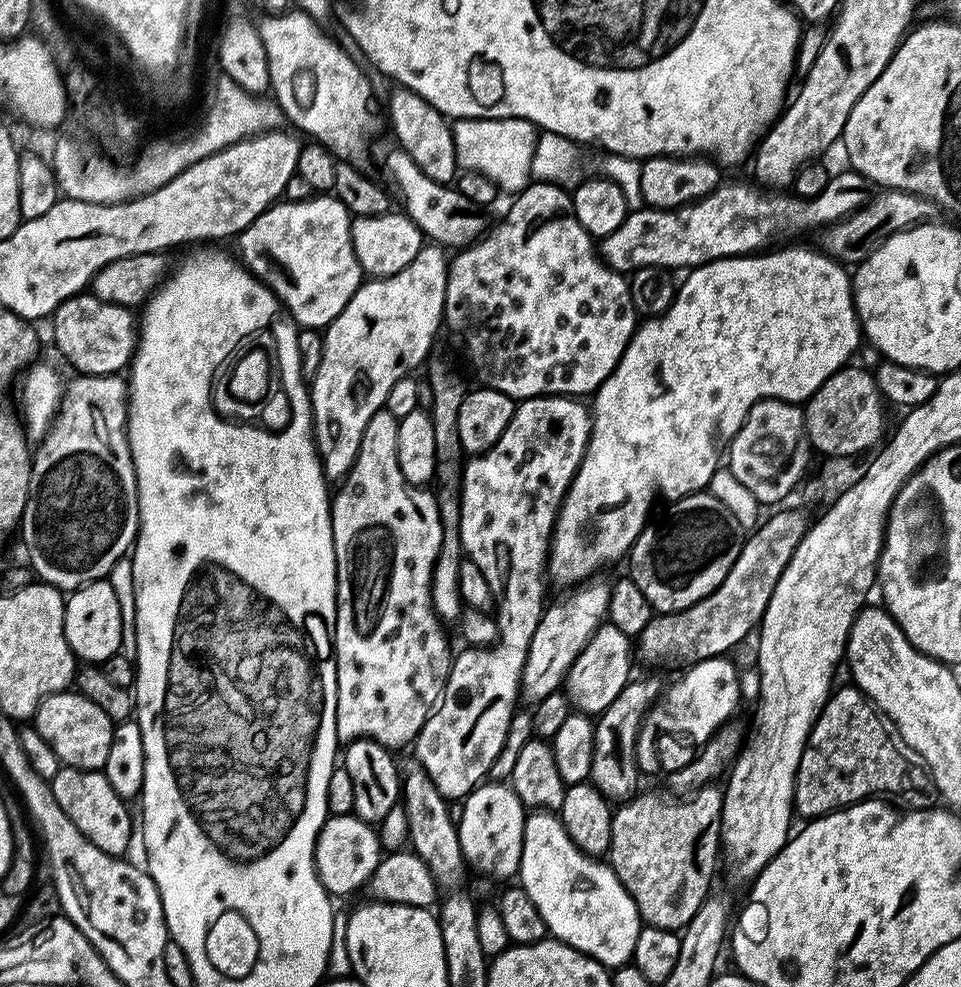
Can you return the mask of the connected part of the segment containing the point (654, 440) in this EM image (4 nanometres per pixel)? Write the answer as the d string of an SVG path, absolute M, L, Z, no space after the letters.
M780 248L777 252L765 251L763 254L746 256L727 256L721 260L711 260L709 264L700 264L687 273L688 276L677 287L674 302L661 314L645 319L632 335L632 341L626 346L618 366L606 378L601 388L596 389L594 399L596 408L592 412L592 433L588 439L588 448L580 463L580 468L572 480L556 526L550 537L548 554L548 576L556 584L579 586L595 577L599 568L612 564L615 560L623 561L632 550L632 544L638 534L649 523L648 511L652 508L656 496L665 496L665 501L681 500L693 492L707 489L711 478L721 467L726 445L735 438L743 426L747 412L761 399L787 400L799 405L807 402L820 386L832 374L851 361L860 340L862 344L862 325L856 314L856 301L852 299L852 276L841 261L823 250L815 252L812 248Z

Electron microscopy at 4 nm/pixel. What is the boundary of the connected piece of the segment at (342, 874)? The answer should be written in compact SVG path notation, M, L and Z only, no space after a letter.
M355 814L347 816L329 815L316 840L316 873L322 886L333 897L348 896L365 887L368 879L376 873L380 865L382 849L380 834L373 825L360 820Z

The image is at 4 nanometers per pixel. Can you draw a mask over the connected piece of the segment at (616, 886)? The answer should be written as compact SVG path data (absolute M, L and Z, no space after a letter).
M532 810L524 817L524 850L522 852L522 862L520 863L520 870L518 873L519 887L523 888L529 898L537 907L538 913L545 920L547 931L551 933L557 940L561 940L564 944L569 944L572 948L577 948L579 952L584 952L587 956L592 956L599 964L603 964L609 970L623 968L632 960L634 948L638 946L638 934L642 927L640 919L640 911L634 902L634 898L630 898L630 894L626 890L626 886L622 886L622 882L616 876L615 870L612 869L611 864L605 862L603 859L588 855L579 848L578 845L571 840L570 834L567 832L566 826L563 824L561 818L555 811L552 810Z

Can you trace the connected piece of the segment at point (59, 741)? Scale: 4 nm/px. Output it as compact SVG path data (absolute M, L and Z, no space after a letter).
M65 690L47 696L36 711L34 727L46 742L50 742L50 750L58 754L61 765L95 772L104 769L106 758L110 758L114 721L102 706L94 706L94 702L79 690Z

